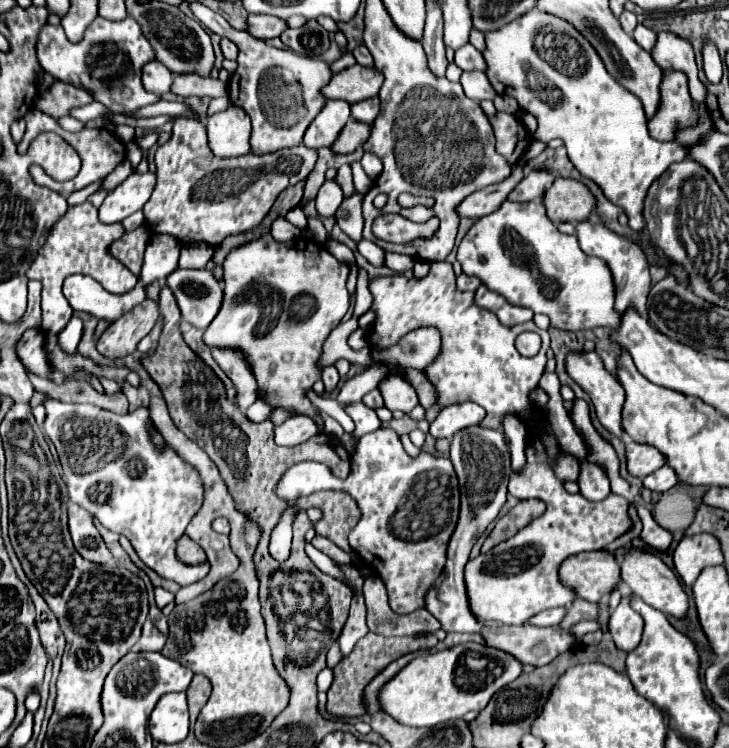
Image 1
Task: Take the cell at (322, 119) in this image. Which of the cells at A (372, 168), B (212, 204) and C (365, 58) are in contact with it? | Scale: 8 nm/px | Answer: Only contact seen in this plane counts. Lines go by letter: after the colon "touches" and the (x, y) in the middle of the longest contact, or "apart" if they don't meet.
A: apart
B: touches (309, 147)
C: apart

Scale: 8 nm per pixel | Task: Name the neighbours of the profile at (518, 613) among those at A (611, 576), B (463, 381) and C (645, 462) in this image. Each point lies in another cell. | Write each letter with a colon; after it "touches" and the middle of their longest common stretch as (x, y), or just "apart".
A: touches (563, 560)
B: touches (545, 463)
C: apart

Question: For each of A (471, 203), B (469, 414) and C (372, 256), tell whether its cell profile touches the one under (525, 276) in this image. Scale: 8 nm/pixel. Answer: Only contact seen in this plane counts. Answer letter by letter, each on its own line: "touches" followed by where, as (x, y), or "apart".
A: touches (491, 212)
B: apart
C: apart

